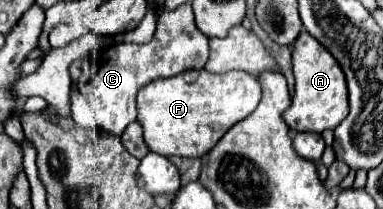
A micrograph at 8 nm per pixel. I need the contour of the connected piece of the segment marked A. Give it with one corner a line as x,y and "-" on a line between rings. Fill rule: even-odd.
301,31
301,35
293,43
293,73
295,73
295,97
291,101
291,107
283,113
285,123
291,131
325,131
337,127
341,119
349,113
347,107
347,85
345,75
339,67
339,63
329,55
317,39
313,39
307,31

